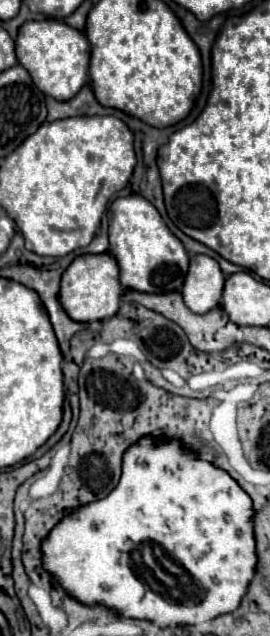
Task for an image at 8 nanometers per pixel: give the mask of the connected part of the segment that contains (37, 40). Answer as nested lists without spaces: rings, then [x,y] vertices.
[[[54,19],[26,21],[18,29],[16,57],[18,57],[18,63],[26,67],[26,71],[34,79],[34,85],[44,95],[50,95],[58,101],[72,99],[88,81],[90,43],[84,33],[80,33],[78,29],[62,21],[54,21]]]

